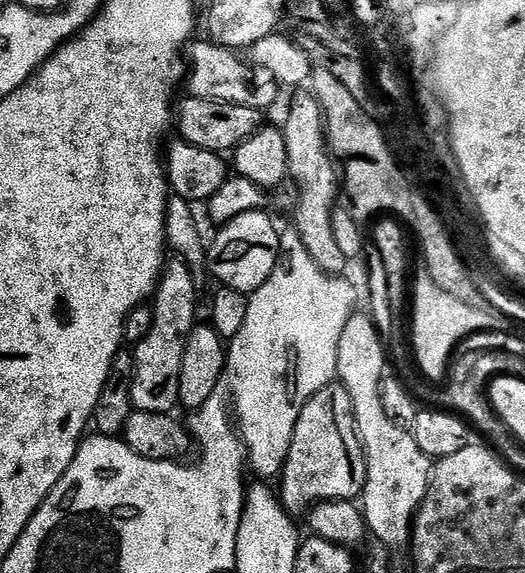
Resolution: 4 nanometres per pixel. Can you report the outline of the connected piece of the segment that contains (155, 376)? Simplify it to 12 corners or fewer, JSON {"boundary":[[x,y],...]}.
{"boundary":[[164,265],[134,348],[132,407],[177,411],[198,281]]}

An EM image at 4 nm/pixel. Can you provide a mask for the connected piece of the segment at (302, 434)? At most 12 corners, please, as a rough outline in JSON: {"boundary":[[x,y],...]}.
{"boundary":[[343,384],[306,402],[280,501],[355,501],[367,469]]}

